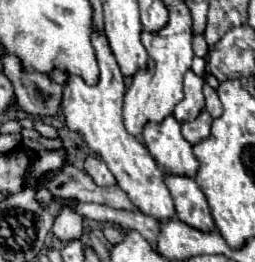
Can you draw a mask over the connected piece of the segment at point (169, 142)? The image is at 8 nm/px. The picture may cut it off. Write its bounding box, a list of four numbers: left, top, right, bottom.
[142,116,198,178]

